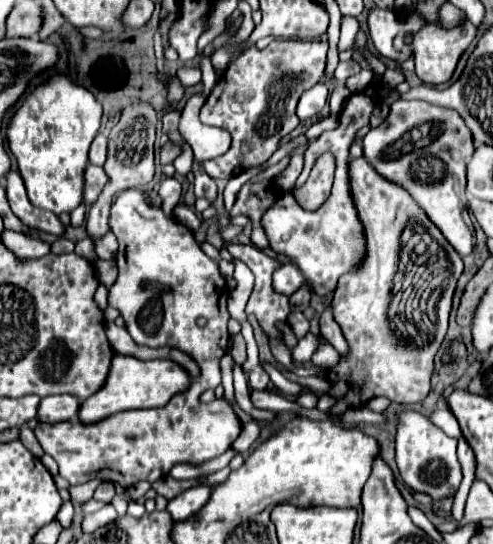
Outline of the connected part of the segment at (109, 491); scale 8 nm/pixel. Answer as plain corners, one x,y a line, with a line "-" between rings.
101,483
101,485
95,489
95,495
93,495
93,499
103,501
103,503
111,503
113,497
115,497
115,487
113,487
113,483

